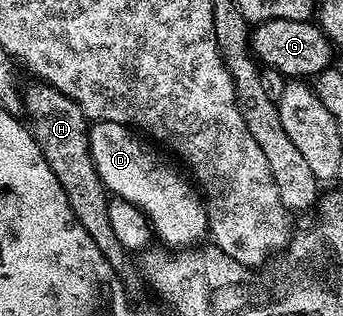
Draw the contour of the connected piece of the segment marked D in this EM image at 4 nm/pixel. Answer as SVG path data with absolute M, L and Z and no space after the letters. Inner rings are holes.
M96 121L88 128L87 134L97 175L101 175L101 183L108 194L125 199L142 210L154 236L158 240L160 237L164 241L160 242L168 250L179 251L184 247L198 246L208 236L204 198L186 176L183 178L179 174L180 166L174 160L166 161L150 140L121 123Z

